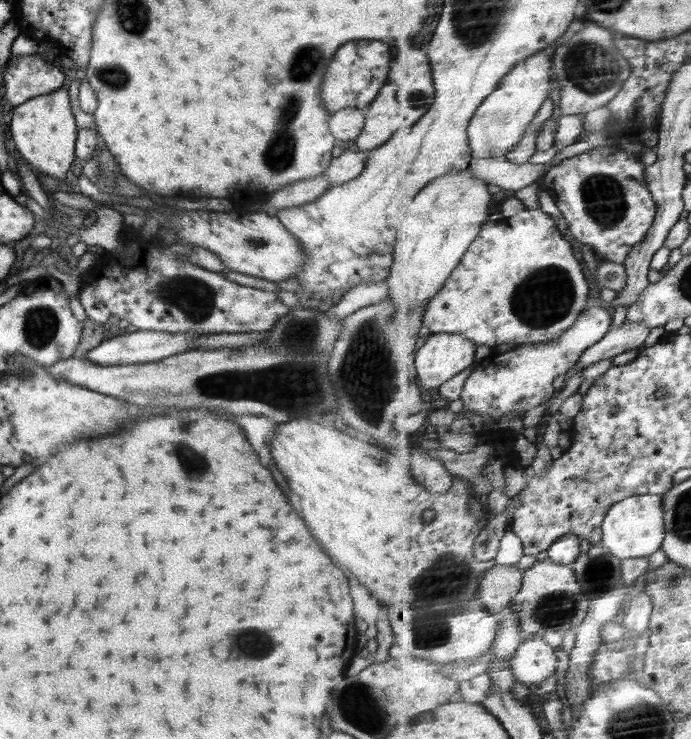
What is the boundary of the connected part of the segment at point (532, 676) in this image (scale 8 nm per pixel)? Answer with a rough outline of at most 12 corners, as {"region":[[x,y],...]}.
{"region":[[522,643],[513,660],[519,682],[535,688],[558,670],[556,644]]}

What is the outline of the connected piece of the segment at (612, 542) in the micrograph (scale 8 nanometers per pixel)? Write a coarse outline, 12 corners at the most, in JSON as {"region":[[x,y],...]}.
{"region":[[636,495],[605,518],[602,544],[621,559],[663,550],[665,495]]}

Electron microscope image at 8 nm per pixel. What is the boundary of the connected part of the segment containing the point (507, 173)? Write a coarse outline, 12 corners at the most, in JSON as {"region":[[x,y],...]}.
{"region":[[474,159],[474,176],[508,191],[538,182],[546,164]]}

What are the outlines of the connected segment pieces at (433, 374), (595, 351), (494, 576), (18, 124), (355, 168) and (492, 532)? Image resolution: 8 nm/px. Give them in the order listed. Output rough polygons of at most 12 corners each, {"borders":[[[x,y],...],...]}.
{"borders":[[[427,333],[416,366],[428,393],[479,363],[462,334]],[[626,322],[579,361],[581,371],[645,347],[652,327]],[[496,565],[478,597],[496,616],[510,612],[524,584],[518,565]],[[64,87],[16,106],[22,160],[63,184],[78,126]],[[350,149],[323,172],[329,186],[356,178],[368,152]],[[506,511],[490,517],[475,544],[481,561],[494,560],[512,526]]]}

